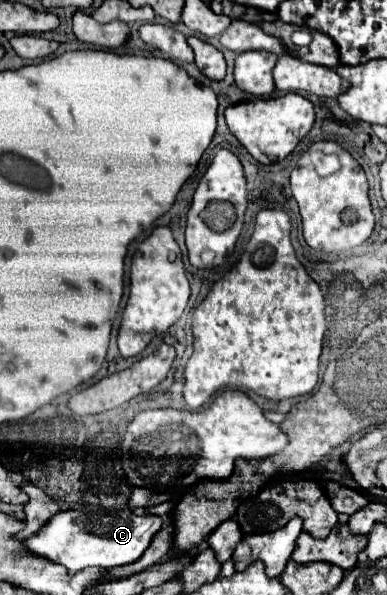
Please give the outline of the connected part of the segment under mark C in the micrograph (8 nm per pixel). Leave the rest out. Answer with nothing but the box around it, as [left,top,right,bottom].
[26,510,162,572]

